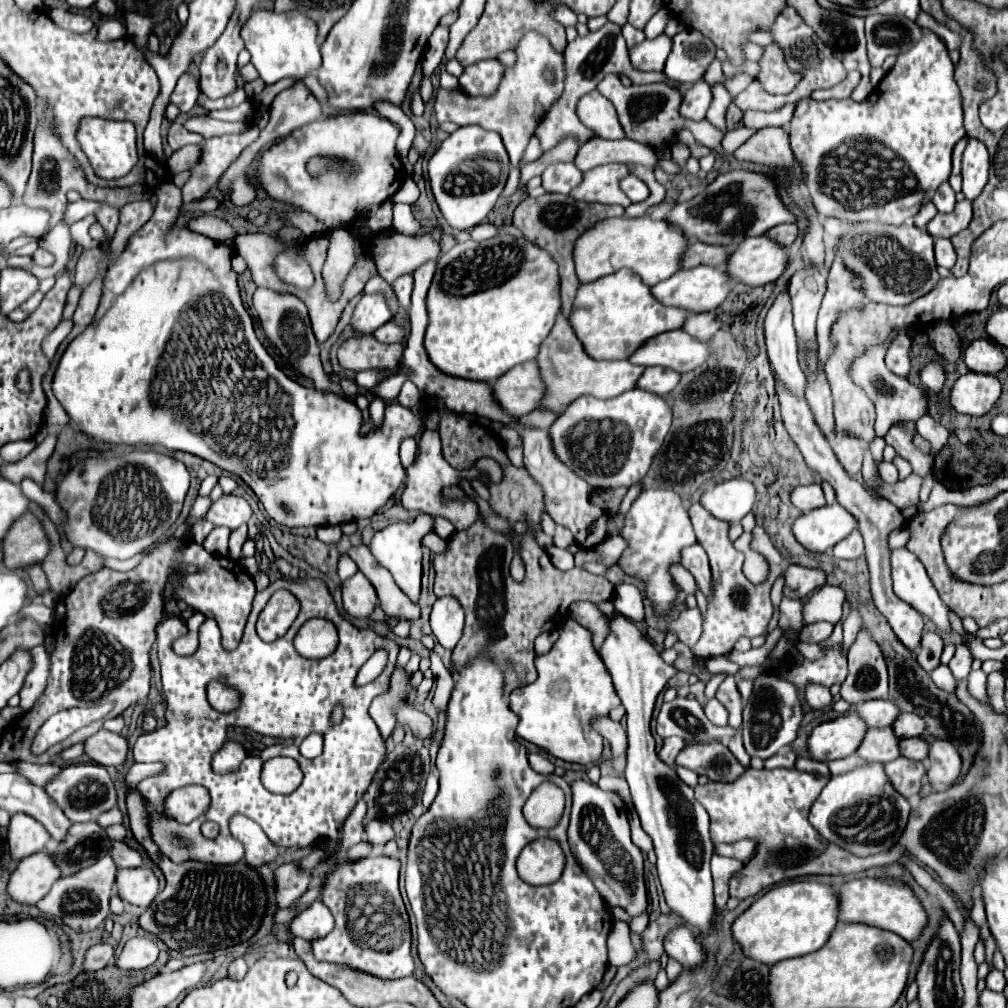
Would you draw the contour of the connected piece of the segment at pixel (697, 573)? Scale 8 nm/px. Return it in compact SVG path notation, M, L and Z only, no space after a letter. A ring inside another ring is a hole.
M692 545L688 549L684 549L682 553L682 565L694 575L698 589L704 593L704 597L710 601L712 599L712 573L710 573L710 565L708 565L708 555L704 553L702 545Z

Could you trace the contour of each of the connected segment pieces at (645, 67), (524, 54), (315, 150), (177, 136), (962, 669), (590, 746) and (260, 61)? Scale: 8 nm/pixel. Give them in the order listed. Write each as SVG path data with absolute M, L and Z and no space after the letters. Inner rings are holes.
M664 33L656 39L646 39L630 51L630 61L640 71L662 71L666 57L672 49L672 39Z
M530 31L522 37L518 49L516 49L518 61L512 69L506 69L504 81L500 83L500 89L492 97L468 97L464 91L446 91L440 89L434 99L434 111L438 117L438 123L452 121L456 125L480 125L488 131L500 133L510 163L516 167L520 163L520 157L526 149L526 143L530 141L538 121L544 117L544 113L550 109L550 105L560 97L560 91L564 91L564 57L548 45L548 39L544 39L540 33ZM546 69L556 71L556 83L550 83L544 77Z
M354 111L326 117L294 129L286 139L264 151L252 177L270 197L277 195L282 203L314 215L324 225L348 225L368 205L390 199L404 183L406 175L402 161L396 155L398 133L400 129L392 121L373 111ZM316 155L338 155L344 161L350 161L358 173L352 177L328 173L320 179L314 179L306 171L306 163Z
M172 123L170 125L170 131L168 131L168 145L172 147L172 151L178 151L180 147L184 145L190 145L190 143L202 143L204 137L198 135L198 133L192 133L188 131L182 123Z
M964 643L956 645L956 655L952 657L952 661L948 663L952 675L960 681L960 679L966 679L968 673L970 673L970 665L972 665L972 655L968 653L968 647Z
M568 619L564 627L560 627L560 639L554 643L554 647L546 655L538 655L536 661L538 677L534 683L528 683L524 687L518 687L510 693L510 709L518 715L518 727L516 735L528 743L538 745L546 753L578 765L594 765L602 757L604 739L590 727L592 717L596 715L608 715L610 709L620 705L620 697L614 689L614 683L610 679L610 673L604 667L604 661L600 659L598 651L592 643L592 631L582 627L580 623Z
M266 9L252 11L242 29L242 39L252 55L252 65L266 85L286 77L302 81L310 71L316 71L322 65L320 47L316 41L316 23L308 21L302 13L274 13Z

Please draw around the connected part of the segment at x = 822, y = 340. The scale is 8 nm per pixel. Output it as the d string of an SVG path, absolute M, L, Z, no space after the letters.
M834 261L830 275L828 275L828 289L824 293L820 311L818 311L818 321L816 321L816 339L818 339L818 355L820 355L820 365L824 365L826 357L830 355L832 341L828 339L832 321L836 321L838 313L850 307L860 307L864 305L866 297L858 293L858 289L852 285L854 283L854 273L844 269L842 263Z

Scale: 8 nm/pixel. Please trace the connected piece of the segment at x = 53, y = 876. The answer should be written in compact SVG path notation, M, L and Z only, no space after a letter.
M36 853L22 859L10 873L8 889L12 901L36 905L60 877L50 853Z

